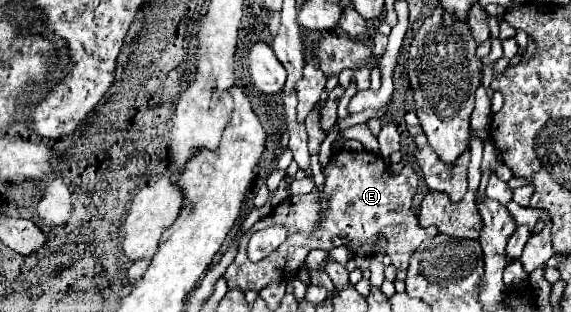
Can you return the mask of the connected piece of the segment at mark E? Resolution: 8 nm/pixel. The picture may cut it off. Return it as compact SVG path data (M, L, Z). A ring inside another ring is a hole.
M341 150L335 155L335 161L323 169L325 183L323 191L313 191L307 195L291 195L273 211L263 217L259 223L255 223L249 231L243 233L239 241L239 253L227 269L227 285L229 289L239 287L243 291L253 289L261 291L263 287L275 283L275 281L287 281L293 275L297 275L295 265L303 265L311 249L325 249L329 251L331 247L347 245L355 255L371 255L373 253L373 243L379 233L383 233L389 239L387 245L387 255L393 259L393 265L397 269L407 271L409 257L417 251L417 247L425 239L433 239L438 234L436 227L423 229L419 225L417 215L411 209L411 199L417 191L417 175L411 165L405 165L399 175L391 175L387 169L385 161L381 155L369 153L369 151L349 151ZM323 199L329 199L327 211L321 211ZM271 225L283 225L289 229L287 241L278 247L271 255L265 259L251 263L247 259L247 241L249 237L261 229L261 227L271 227Z

